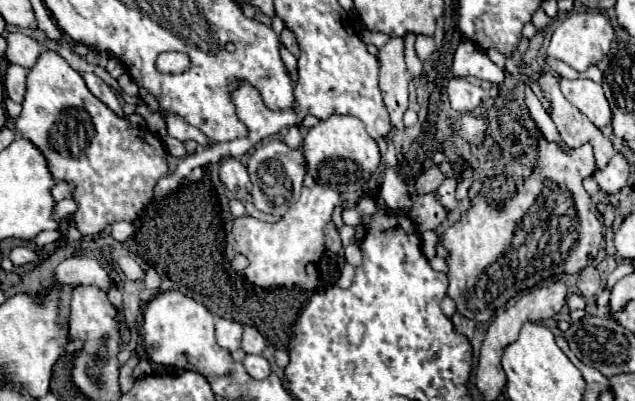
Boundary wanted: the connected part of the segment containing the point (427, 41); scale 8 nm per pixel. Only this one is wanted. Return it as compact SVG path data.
M418 35L416 37L416 55L420 61L428 61L436 51L436 43L434 37L430 35Z

